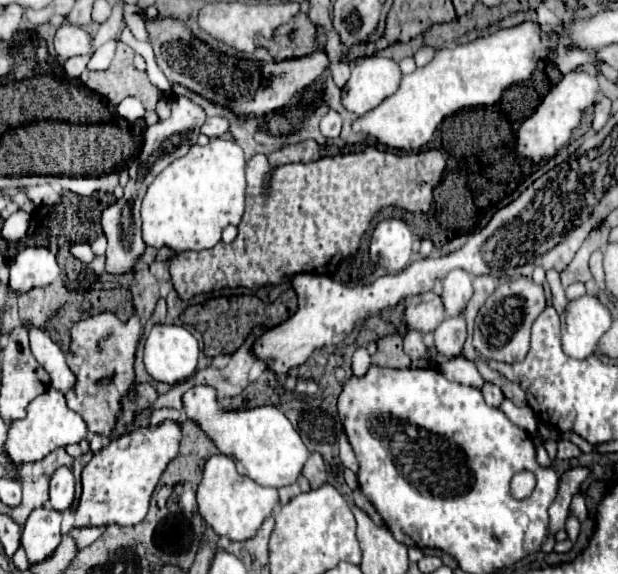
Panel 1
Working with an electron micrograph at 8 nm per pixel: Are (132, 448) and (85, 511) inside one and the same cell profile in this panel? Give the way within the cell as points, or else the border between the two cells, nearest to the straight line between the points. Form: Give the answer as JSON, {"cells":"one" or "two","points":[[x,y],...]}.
{"cells":"one","points":[[113,513]]}

